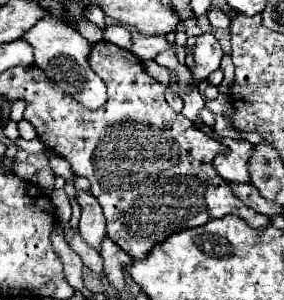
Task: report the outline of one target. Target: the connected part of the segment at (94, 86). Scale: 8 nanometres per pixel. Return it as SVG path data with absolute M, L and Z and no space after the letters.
M45 16L39 20L37 26L33 26L23 40L27 40L35 50L35 66L41 68L63 92L73 96L81 106L97 110L107 100L107 88L99 80L99 76L89 68L89 52L91 44L73 28L65 26L61 20L53 16Z

